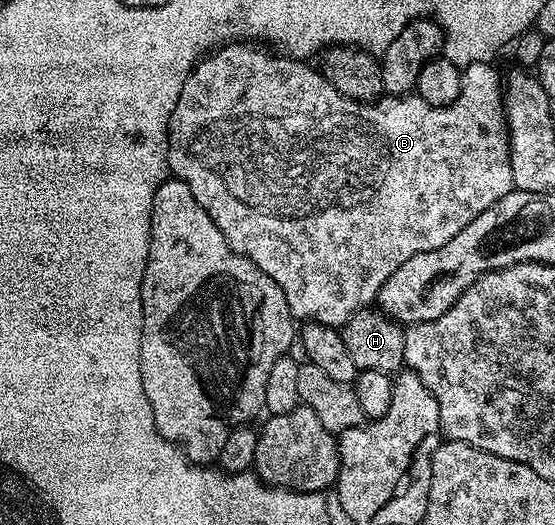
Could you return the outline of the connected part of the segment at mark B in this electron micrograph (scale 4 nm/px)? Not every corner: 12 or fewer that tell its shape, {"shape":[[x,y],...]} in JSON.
{"shape":[[201,58],[168,163],[341,327],[513,193],[504,77],[353,101]]}

